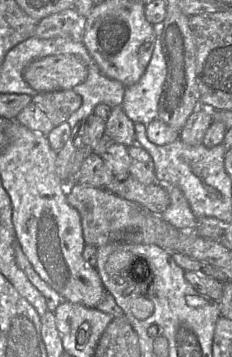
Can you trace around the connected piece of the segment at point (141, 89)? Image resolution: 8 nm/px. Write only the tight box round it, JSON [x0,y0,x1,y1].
[122,23,167,125]

